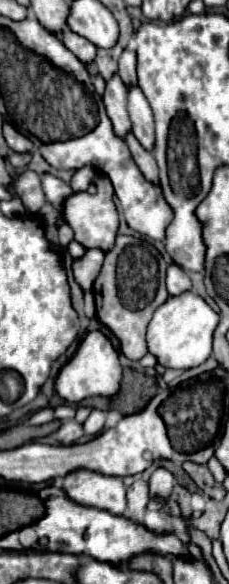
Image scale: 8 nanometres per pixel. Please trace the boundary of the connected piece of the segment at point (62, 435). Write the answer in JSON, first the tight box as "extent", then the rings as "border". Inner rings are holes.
{"extent":[54,419,84,445],"border":[[[70,419],[70,421],[64,421],[62,427],[54,435],[56,435],[56,439],[62,445],[72,445],[72,443],[76,443],[84,435],[84,431],[82,431],[80,423],[76,423],[74,419]]]}

